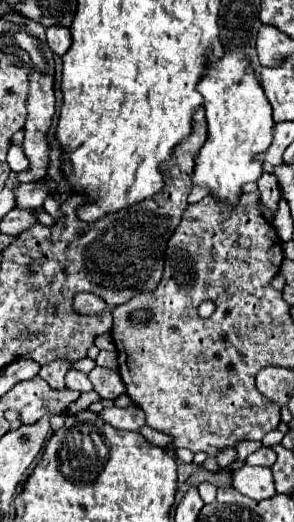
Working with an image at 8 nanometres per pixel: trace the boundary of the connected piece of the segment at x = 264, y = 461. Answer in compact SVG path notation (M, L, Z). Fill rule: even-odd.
M259 448L257 452L247 456L245 464L249 464L249 466L271 466L275 462L275 458L277 458L277 454L273 448Z

